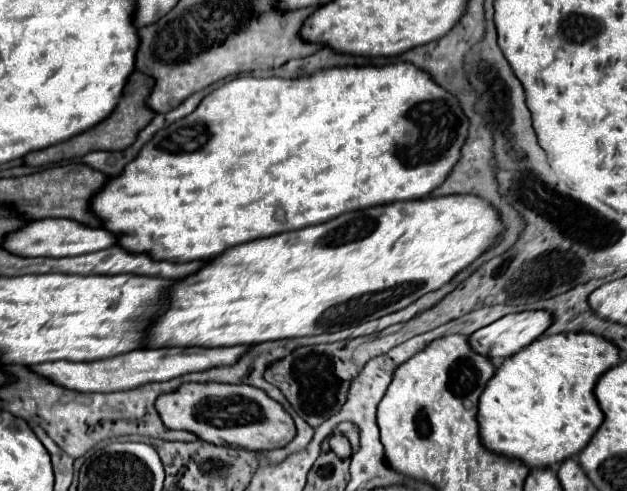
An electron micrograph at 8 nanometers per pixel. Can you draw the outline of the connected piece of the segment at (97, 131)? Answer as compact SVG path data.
M133 72L129 76L125 88L123 88L123 96L121 96L119 104L115 106L115 110L103 122L99 122L97 126L93 126L93 128L89 128L89 130L85 130L85 132L81 132L81 134L77 134L77 136L61 142L61 144L55 144L55 146L49 146L45 150L27 154L23 158L23 164L27 164L27 166L45 166L45 164L61 162L61 160L81 158L81 156L85 156L87 152L93 152L93 150L113 152L113 150L125 150L125 148L129 148L135 142L139 130L143 130L151 122L151 118L155 116L155 112L145 106L145 98L149 96L151 88L153 88L153 78L149 78L149 76L145 76L141 72Z

